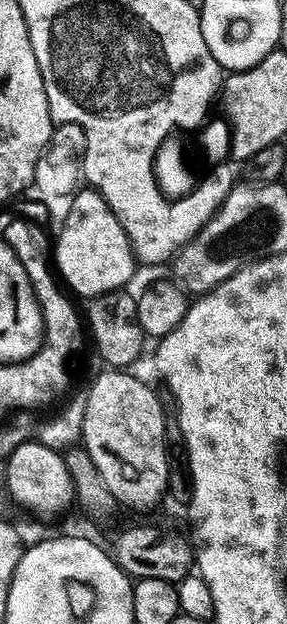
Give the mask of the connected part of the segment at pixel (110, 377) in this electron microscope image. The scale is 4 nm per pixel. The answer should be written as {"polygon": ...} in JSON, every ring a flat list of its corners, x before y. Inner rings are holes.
{"polygon":[[102,370,98,377,91,382,90,388,85,389,86,405,84,406,84,426,82,427,81,447,85,448,86,453,92,458,92,462,96,462,96,470,100,470,101,476,104,477,104,483,108,485,108,490,112,490,115,501,119,505,127,504,130,508,150,508,154,503,156,505,166,496,168,487,166,483,170,480,170,460,166,457,168,445,165,440,165,420,168,415,167,409,162,409,162,404,158,401,156,393,150,389,151,385,147,382,140,381,134,377,129,370]]}

